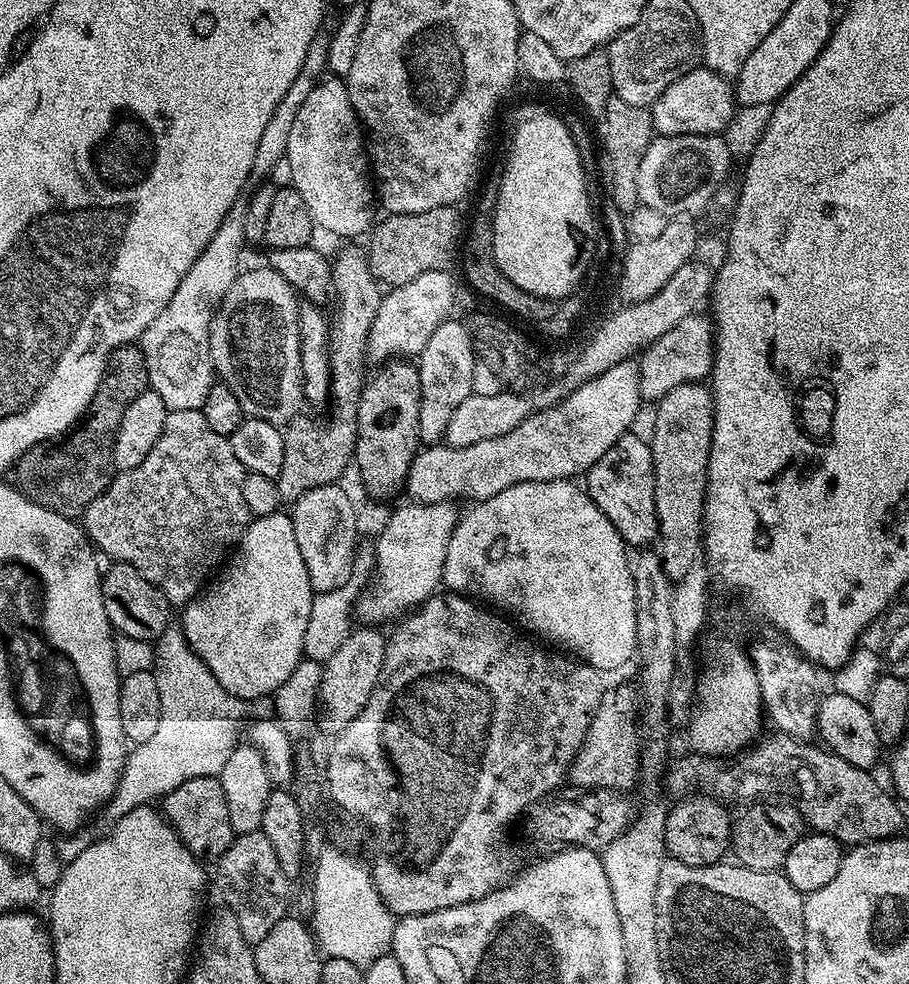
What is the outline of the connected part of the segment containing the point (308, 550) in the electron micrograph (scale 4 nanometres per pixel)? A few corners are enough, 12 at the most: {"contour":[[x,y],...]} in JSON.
{"contour":[[339,483],[290,508],[313,593],[350,578],[356,508]]}

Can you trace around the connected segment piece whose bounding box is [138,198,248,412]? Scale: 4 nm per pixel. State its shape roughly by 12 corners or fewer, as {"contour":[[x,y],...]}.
{"contour":[[247,199],[178,282],[138,347],[169,410],[214,383],[210,326],[242,271]]}

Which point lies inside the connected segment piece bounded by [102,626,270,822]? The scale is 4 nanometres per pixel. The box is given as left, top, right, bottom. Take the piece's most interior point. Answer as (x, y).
(197, 732)

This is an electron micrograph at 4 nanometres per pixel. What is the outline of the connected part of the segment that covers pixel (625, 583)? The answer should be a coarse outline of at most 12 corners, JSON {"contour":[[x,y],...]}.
{"contour":[[571,479],[473,503],[443,587],[611,673],[630,552]]}

